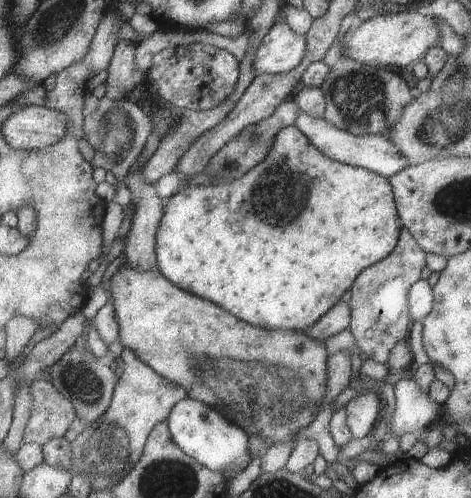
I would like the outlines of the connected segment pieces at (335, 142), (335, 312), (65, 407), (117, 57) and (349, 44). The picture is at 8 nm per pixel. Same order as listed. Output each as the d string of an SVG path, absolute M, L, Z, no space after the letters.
M304 111L297 114L295 124L305 135L306 138L318 147L318 150L340 161L341 163L352 165L353 167L362 167L363 169L381 174L389 179L393 174L399 173L402 169L410 166L409 160L399 153L398 147L385 136L382 135L364 135L356 136L350 131L332 126L324 118L312 118Z
M343 301L336 303L324 316L321 316L310 328L302 331L311 339L324 342L327 338L349 328L351 308Z
M52 380L34 382L33 395L35 409L25 442L46 446L53 438L66 437L74 421L79 419L75 404L56 388Z
M120 39L113 54L113 60L107 68L108 76L104 82L107 92L104 97L125 98L125 94L138 83L142 83L143 72L137 67L137 42Z
M416 10L401 11L377 15L362 21L358 26L350 28L344 33L342 38L343 58L352 59L360 64L372 64L380 67L393 66L395 68L413 65L418 60L423 59L428 48L439 46L439 30L435 25L434 17L426 16Z

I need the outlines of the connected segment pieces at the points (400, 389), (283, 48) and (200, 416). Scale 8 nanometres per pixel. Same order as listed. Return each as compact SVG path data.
M402 378L393 385L396 399L394 415L389 419L388 434L392 436L393 431L397 432L399 437L402 433L422 432L426 427L434 422L439 422L440 412L445 406L440 406L428 394L424 394L414 379Z
M284 21L274 22L253 54L253 69L261 74L279 75L296 68L306 48L305 36L297 35Z
M190 396L179 400L166 417L172 440L188 455L214 472L239 474L252 461L244 429L218 409Z

